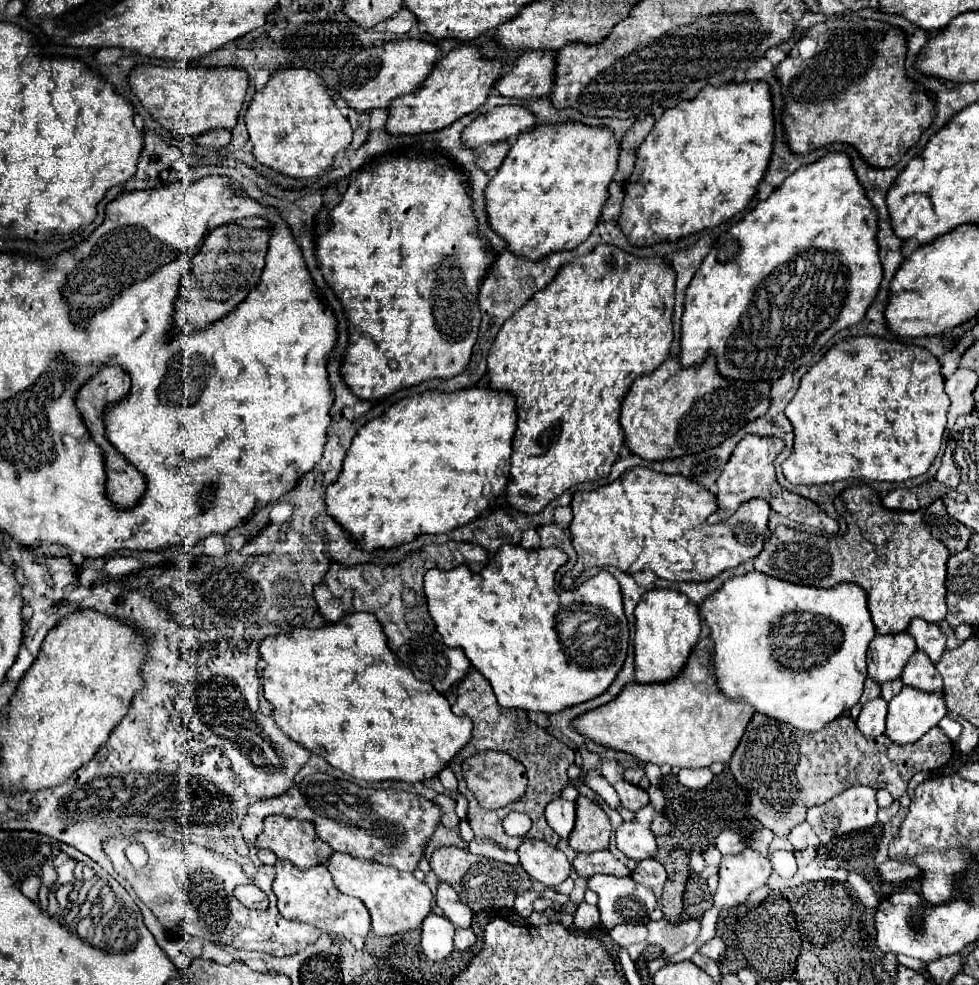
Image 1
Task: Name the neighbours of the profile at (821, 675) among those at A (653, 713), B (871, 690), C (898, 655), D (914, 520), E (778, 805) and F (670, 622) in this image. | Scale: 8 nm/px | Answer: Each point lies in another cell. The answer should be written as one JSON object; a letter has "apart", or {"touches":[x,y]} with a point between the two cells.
{"A":{"touches":[717,683]},"B":{"touches":[862,690]},"C":{"touches":[867,653]},"D":{"touches":[826,588]},"E":{"touches":[794,726]},"F":{"touches":[699,613]}}

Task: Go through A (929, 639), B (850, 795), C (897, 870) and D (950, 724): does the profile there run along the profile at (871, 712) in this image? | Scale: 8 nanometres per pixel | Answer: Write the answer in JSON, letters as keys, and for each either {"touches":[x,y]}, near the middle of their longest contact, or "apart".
{"A":"apart","B":"apart","C":"apart","D":"apart"}

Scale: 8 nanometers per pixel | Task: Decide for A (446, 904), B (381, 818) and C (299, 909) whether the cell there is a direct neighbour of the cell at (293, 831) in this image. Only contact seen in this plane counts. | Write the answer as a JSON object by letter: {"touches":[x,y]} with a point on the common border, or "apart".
{"A":"apart","B":{"touches":[304,820]},"C":{"touches":[299,867]}}

